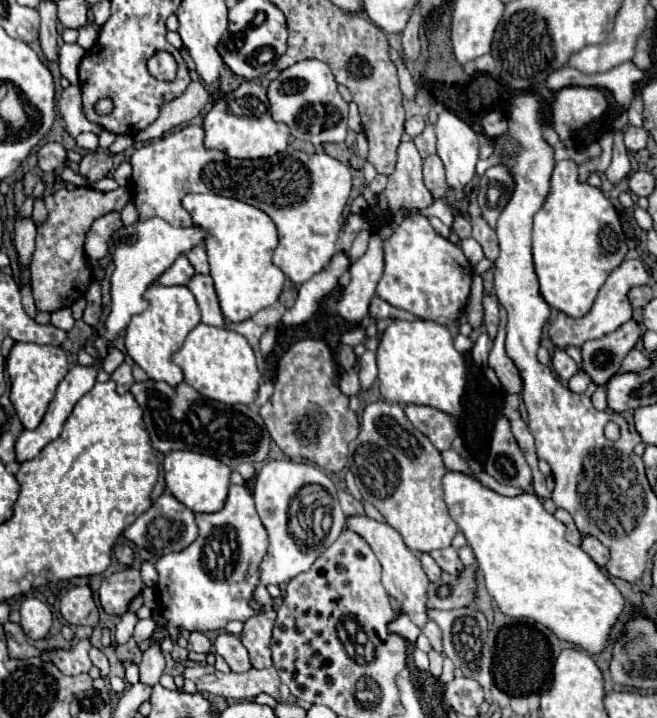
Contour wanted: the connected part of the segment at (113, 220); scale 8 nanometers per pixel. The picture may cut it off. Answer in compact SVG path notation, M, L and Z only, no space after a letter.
M109 213L101 219L97 219L91 225L91 231L87 233L85 241L85 253L93 259L101 259L108 254L108 245L111 235L121 227L121 217L117 213Z

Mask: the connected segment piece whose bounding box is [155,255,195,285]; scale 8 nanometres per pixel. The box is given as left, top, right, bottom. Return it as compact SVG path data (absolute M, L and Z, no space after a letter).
M179 255L177 261L155 283L161 283L161 285L185 285L193 273L195 273L195 269L189 263L189 259L185 255Z

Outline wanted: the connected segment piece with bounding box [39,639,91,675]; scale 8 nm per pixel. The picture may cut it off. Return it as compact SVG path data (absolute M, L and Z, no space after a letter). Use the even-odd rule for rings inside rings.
M83 639L71 651L43 651L39 657L43 661L51 661L53 665L57 665L57 669L65 675L79 675L91 669L89 647L89 639Z

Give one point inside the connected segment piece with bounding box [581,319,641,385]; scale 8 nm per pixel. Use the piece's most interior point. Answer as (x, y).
(601, 357)

